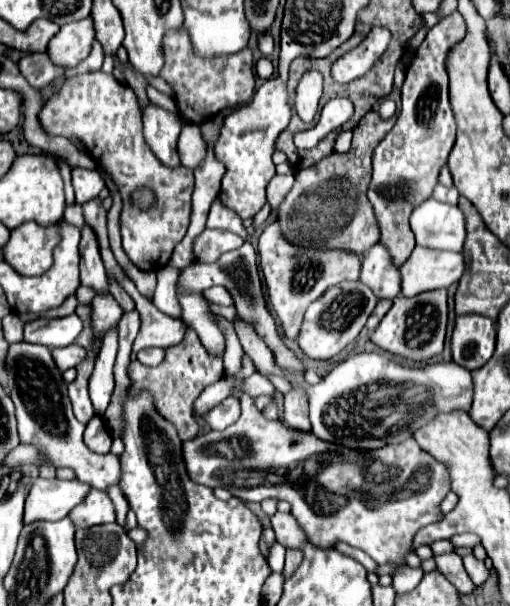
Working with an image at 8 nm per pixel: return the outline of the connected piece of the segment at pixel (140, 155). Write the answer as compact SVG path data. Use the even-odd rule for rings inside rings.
M102 70L72 76L40 110L40 124L50 136L78 140L96 158L96 164L114 180L122 196L122 248L134 266L142 270L162 270L174 246L184 238L190 223L191 197L194 189L193 170L180 166L178 170L160 166L142 136L142 114L130 86L118 82ZM138 186L150 186L156 202L150 210L134 208L130 194Z

